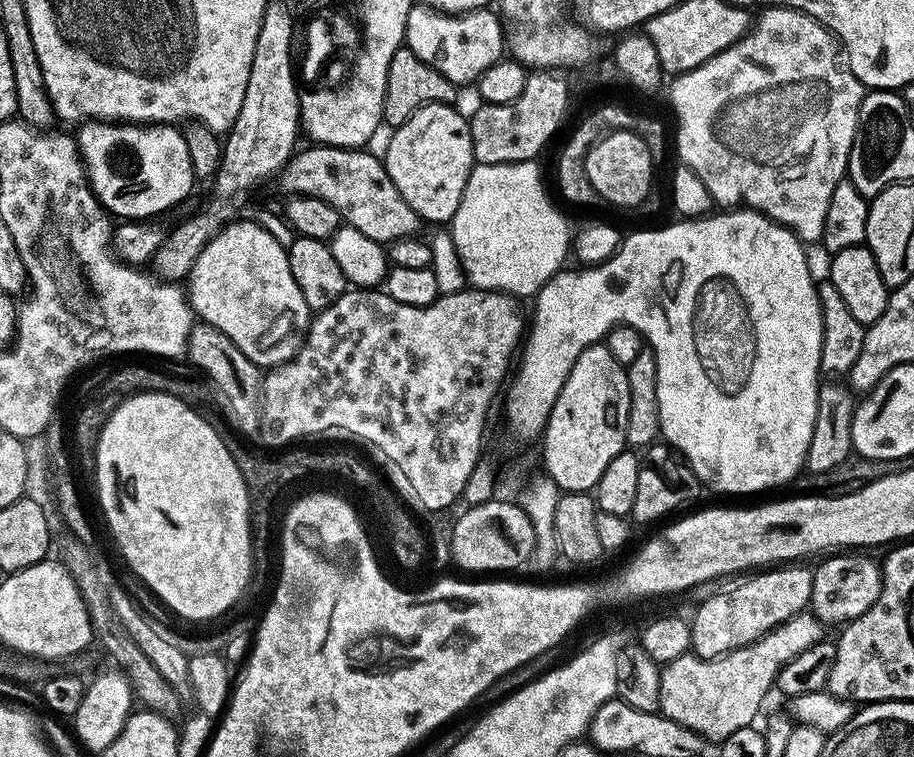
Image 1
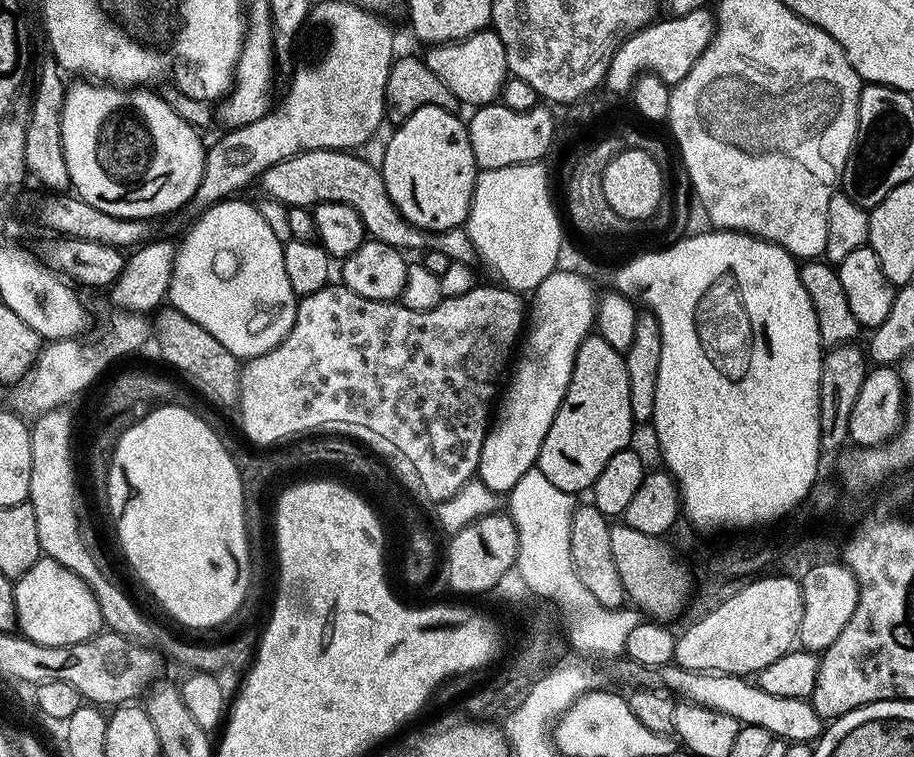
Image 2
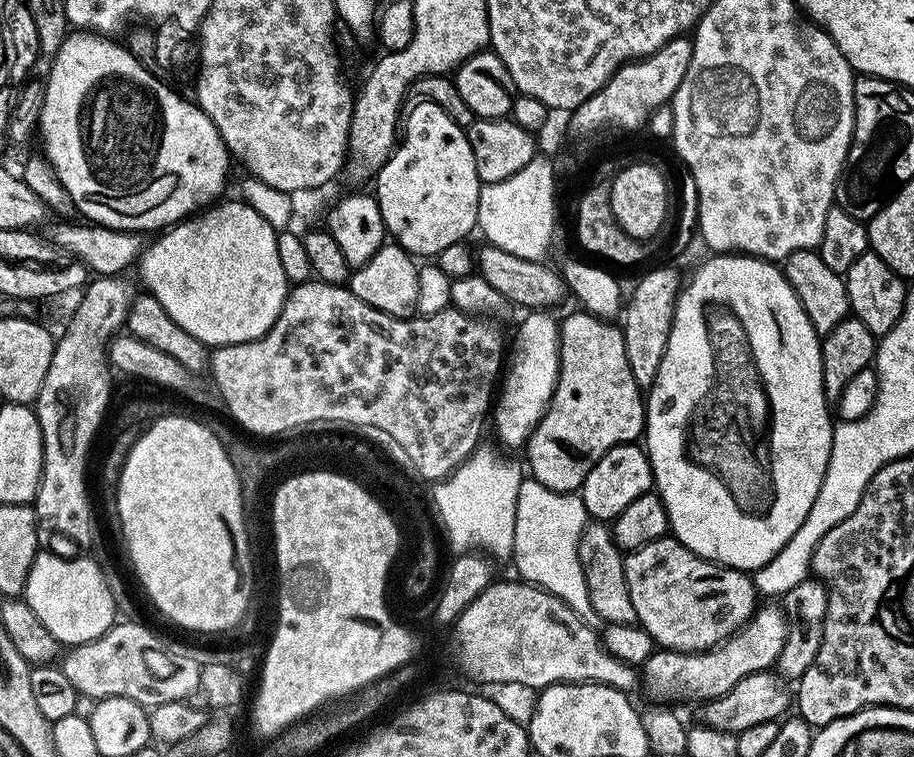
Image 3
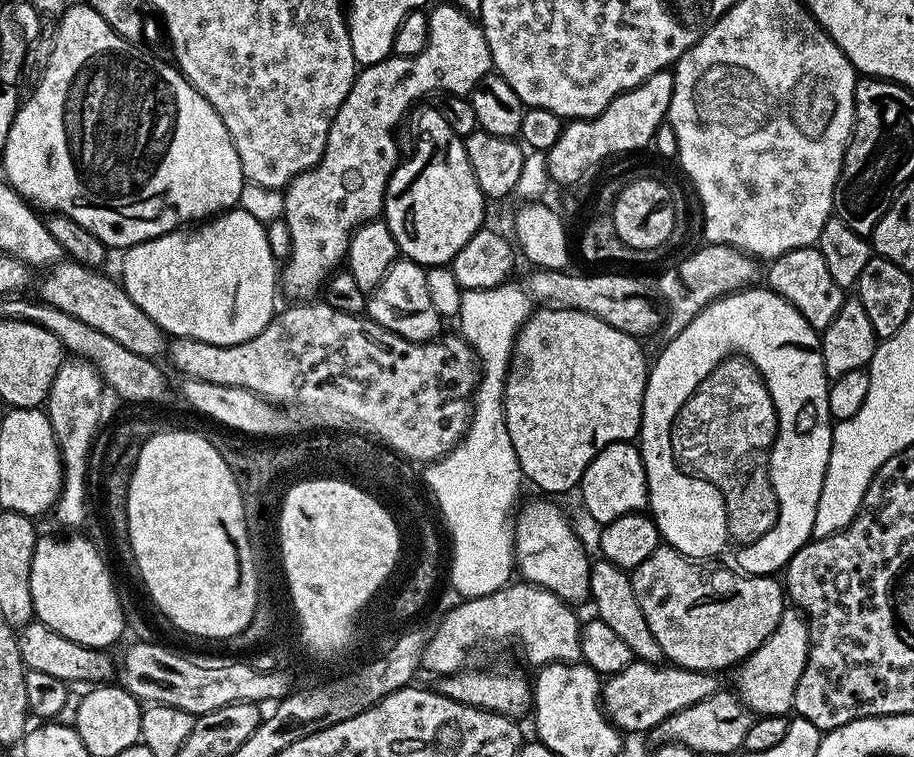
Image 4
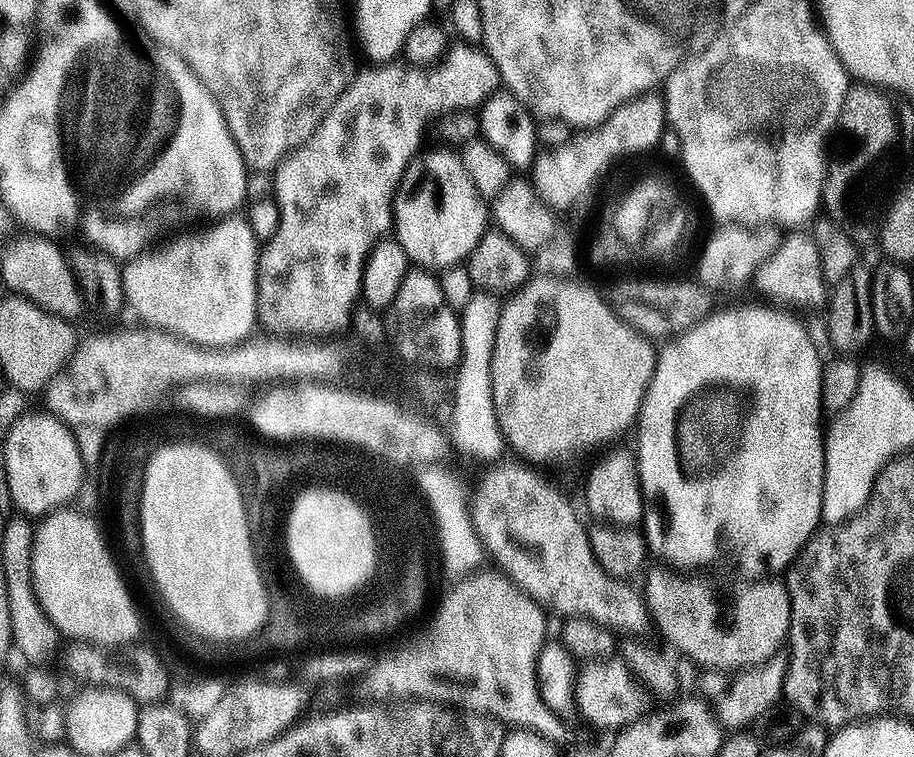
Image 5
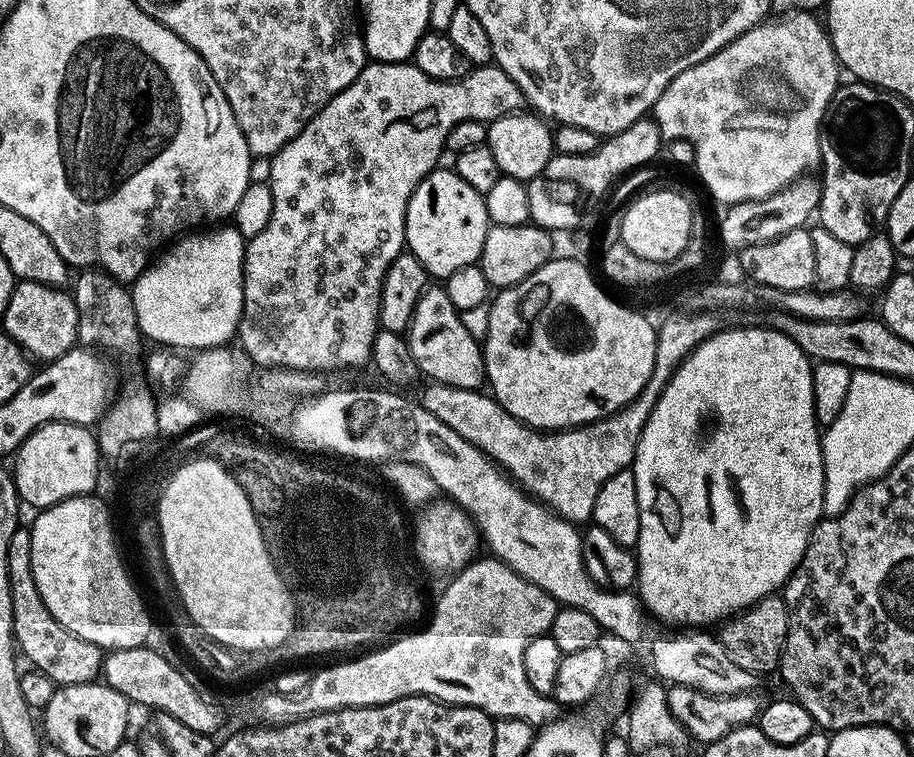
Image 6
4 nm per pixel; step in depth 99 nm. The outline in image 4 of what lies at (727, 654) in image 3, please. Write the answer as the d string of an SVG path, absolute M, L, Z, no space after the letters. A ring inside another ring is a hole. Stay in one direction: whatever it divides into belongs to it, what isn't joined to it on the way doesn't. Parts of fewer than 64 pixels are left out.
M633 659L626 670L607 677L602 684L602 703L609 720L621 733L651 733L670 714L678 714L686 706L702 698L710 698L718 691L717 677L710 672L699 672L689 668L665 666L663 663L648 664L644 660ZM668 667L668 668L664 668Z

